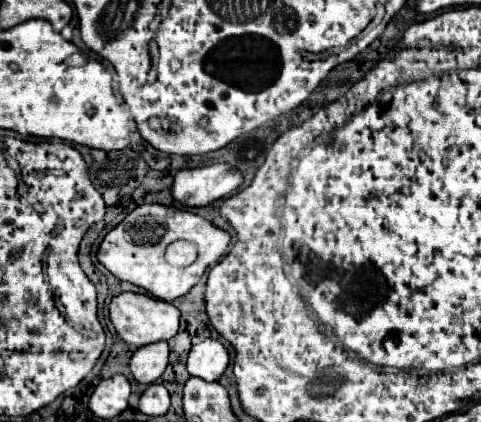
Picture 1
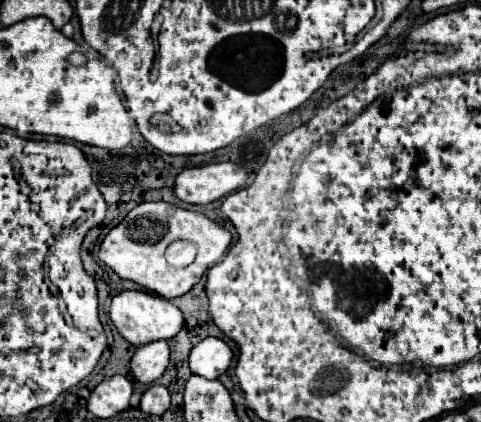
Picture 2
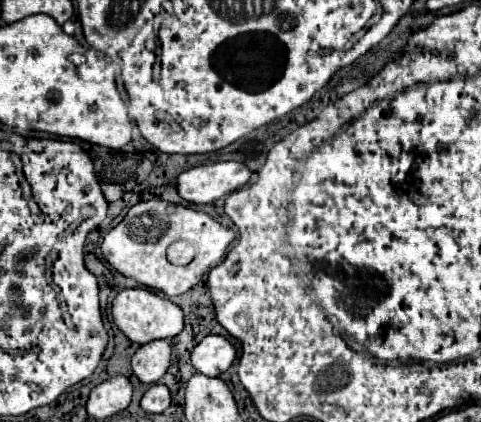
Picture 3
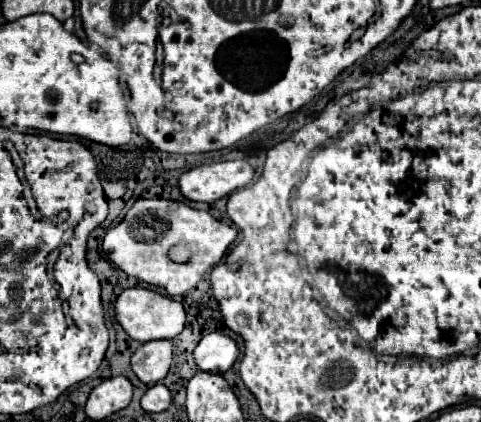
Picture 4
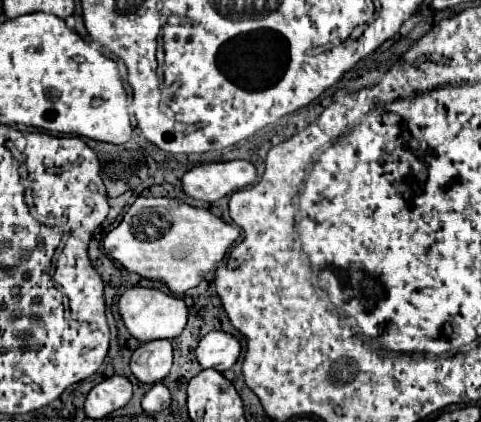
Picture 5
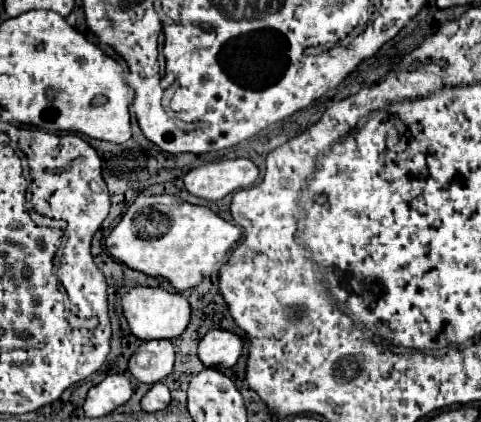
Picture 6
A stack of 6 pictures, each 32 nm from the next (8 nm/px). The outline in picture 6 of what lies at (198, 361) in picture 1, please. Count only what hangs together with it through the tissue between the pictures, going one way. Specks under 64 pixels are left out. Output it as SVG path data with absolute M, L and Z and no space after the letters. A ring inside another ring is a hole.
M210 330L198 344L198 358L206 368L228 370L242 354L242 340L228 330Z

